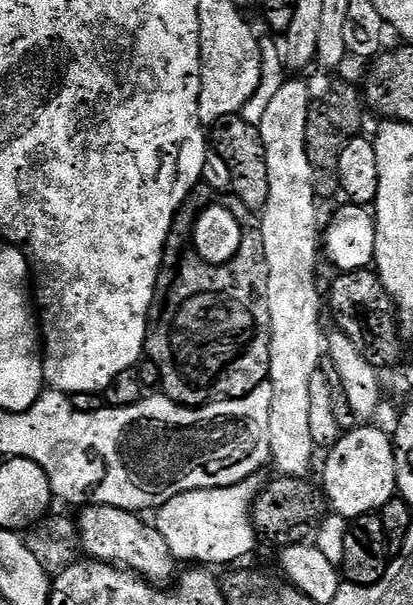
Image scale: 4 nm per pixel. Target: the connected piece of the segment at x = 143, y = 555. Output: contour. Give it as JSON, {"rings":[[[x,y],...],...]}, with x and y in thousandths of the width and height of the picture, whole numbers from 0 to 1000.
{"rings":[[[206,835],[191,848],[194,855],[182,856],[191,881],[186,896],[211,922],[295,936],[380,970],[424,959],[431,929],[404,902],[402,891],[361,863],[356,868],[337,846],[264,835]]]}

